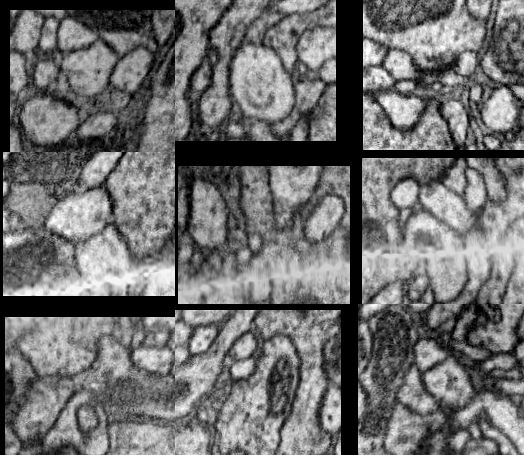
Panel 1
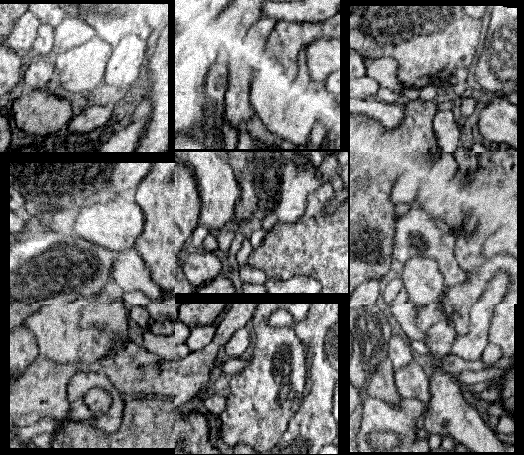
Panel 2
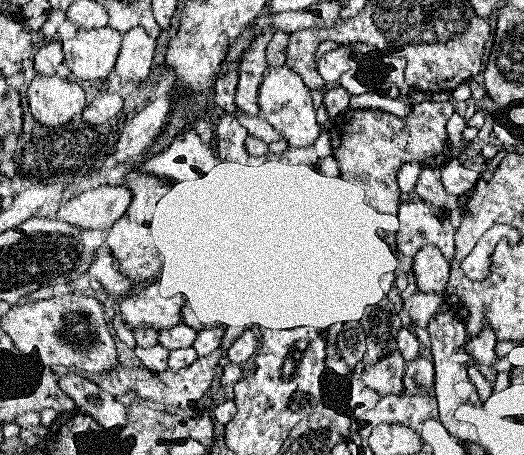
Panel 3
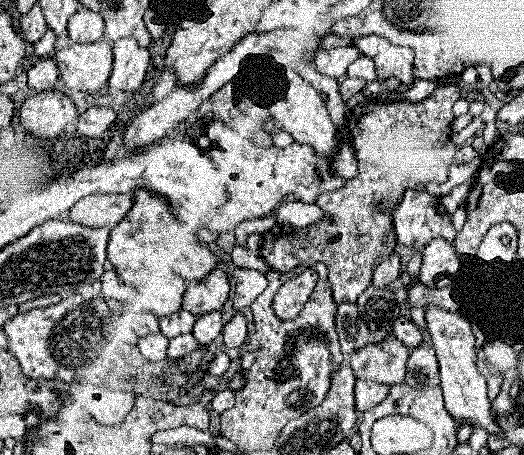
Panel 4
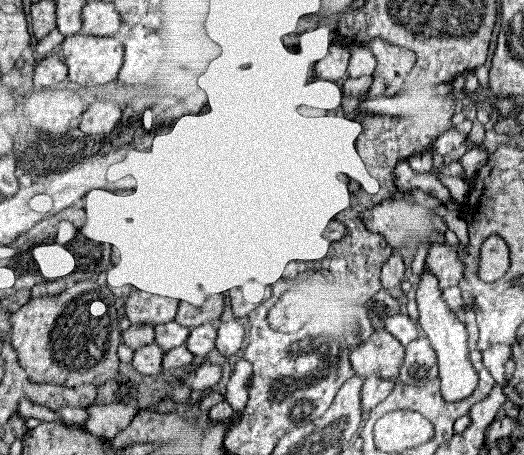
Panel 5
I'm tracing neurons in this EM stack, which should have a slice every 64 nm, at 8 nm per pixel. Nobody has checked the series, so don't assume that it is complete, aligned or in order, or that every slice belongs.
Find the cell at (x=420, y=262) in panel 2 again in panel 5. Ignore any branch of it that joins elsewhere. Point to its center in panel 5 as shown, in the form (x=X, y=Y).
(x=444, y=262)

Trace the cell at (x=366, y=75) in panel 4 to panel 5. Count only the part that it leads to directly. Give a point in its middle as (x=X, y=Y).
(x=361, y=63)

